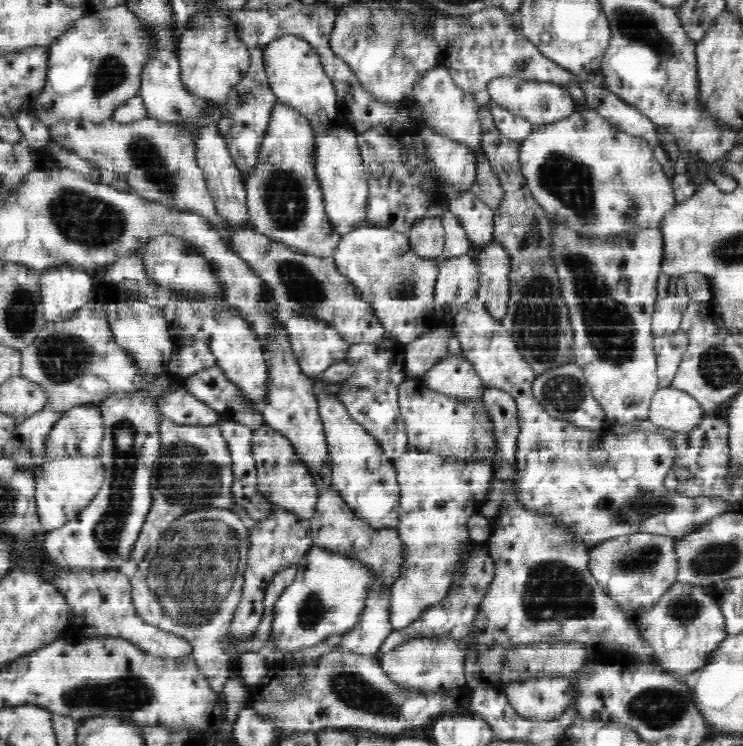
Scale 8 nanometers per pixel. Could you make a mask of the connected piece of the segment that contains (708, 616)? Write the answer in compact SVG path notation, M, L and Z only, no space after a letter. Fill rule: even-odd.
M676 581L660 600L638 620L642 638L652 647L653 658L664 669L677 675L694 672L705 666L712 652L727 638L726 621L718 603L704 593L702 585Z

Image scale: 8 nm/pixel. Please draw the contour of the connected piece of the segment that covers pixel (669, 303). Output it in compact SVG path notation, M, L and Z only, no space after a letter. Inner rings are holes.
M682 277L670 278L666 297L657 299L654 313L652 314L651 327L654 336L662 336L676 332L681 326L690 297L687 285Z

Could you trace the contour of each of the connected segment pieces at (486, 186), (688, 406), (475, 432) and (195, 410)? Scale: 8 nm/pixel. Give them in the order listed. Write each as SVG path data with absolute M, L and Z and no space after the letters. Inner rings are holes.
M476 150L475 156L477 157L476 174L470 190L478 200L482 200L484 204L490 205L491 209L496 211L503 195L500 179L493 174L492 166L490 166L488 158L485 158L482 150Z
M672 386L660 387L651 398L649 417L647 418L662 428L670 428L674 432L689 432L700 424L702 417L706 415L701 410L700 403L686 392L677 390Z
M405 380L400 384L397 395L410 447L428 451L445 460L483 460L494 468L498 450L494 421L482 397L456 399L439 390L428 389L422 380Z
M182 384L174 388L167 395L158 395L153 404L157 412L164 418L173 420L180 425L213 425L220 420L220 412L216 412L204 401L189 392L187 386Z

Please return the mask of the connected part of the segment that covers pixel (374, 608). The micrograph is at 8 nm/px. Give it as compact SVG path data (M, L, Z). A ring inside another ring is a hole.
M385 597L383 604L368 604L368 613L362 614L362 622L352 631L344 634L344 644L348 644L348 648L352 648L352 652L375 655L387 636L393 631L390 622L390 602Z

